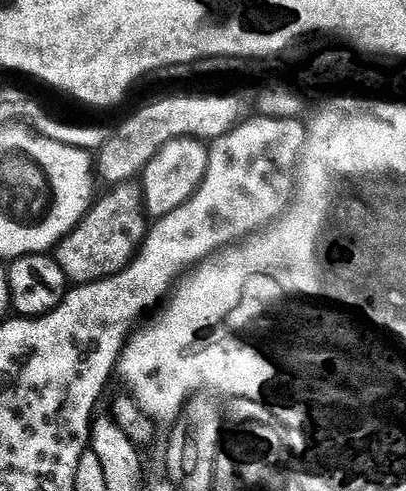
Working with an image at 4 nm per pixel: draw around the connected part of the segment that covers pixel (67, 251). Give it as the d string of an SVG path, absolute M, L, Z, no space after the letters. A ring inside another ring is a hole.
M136 185L114 186L96 199L84 220L55 247L59 268L63 268L70 283L98 282L129 265L141 248L147 233L147 215L143 195Z

